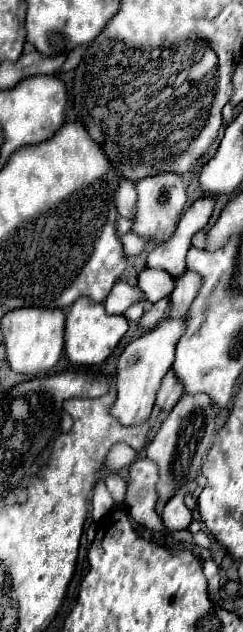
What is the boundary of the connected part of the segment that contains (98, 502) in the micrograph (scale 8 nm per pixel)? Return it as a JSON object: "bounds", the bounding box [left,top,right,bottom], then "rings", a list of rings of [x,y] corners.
{"bounds":[93,475,113,521],"rings":[[[101,475],[95,487],[95,495],[93,495],[93,519],[99,521],[105,513],[109,513],[113,507],[113,499],[105,487],[105,477]]]}

